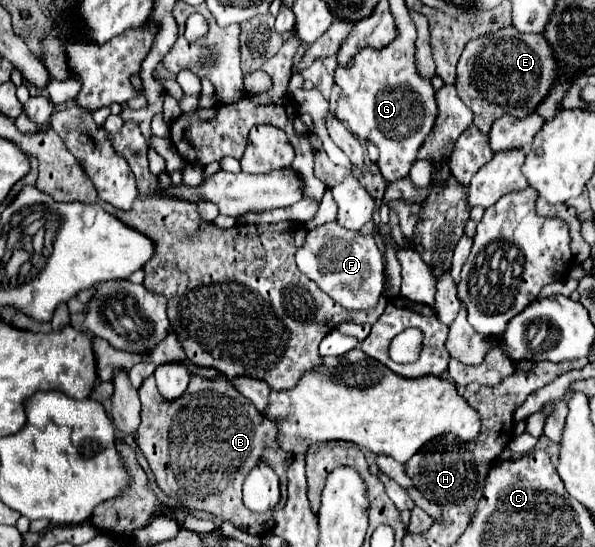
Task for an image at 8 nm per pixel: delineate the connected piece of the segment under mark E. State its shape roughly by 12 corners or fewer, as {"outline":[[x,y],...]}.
{"outline":[[544,35],[466,43],[456,75],[474,125],[528,115],[558,77]]}

